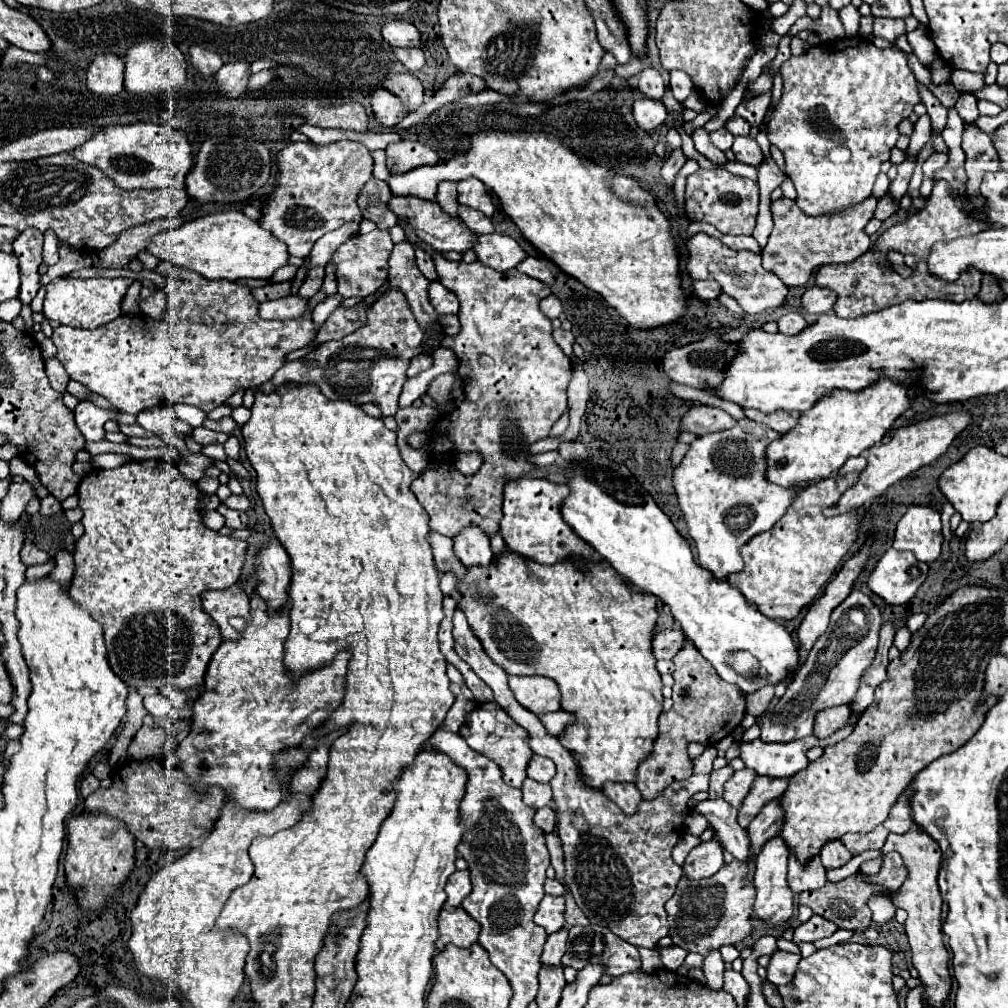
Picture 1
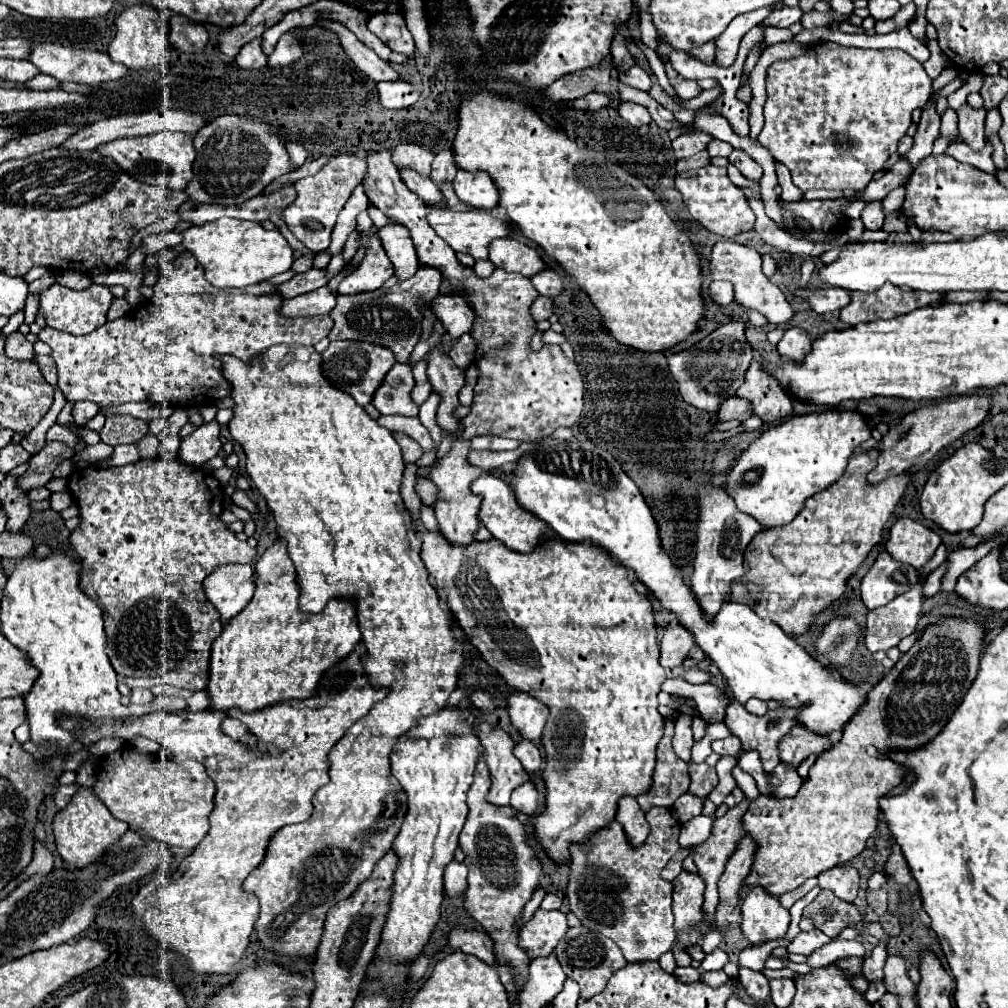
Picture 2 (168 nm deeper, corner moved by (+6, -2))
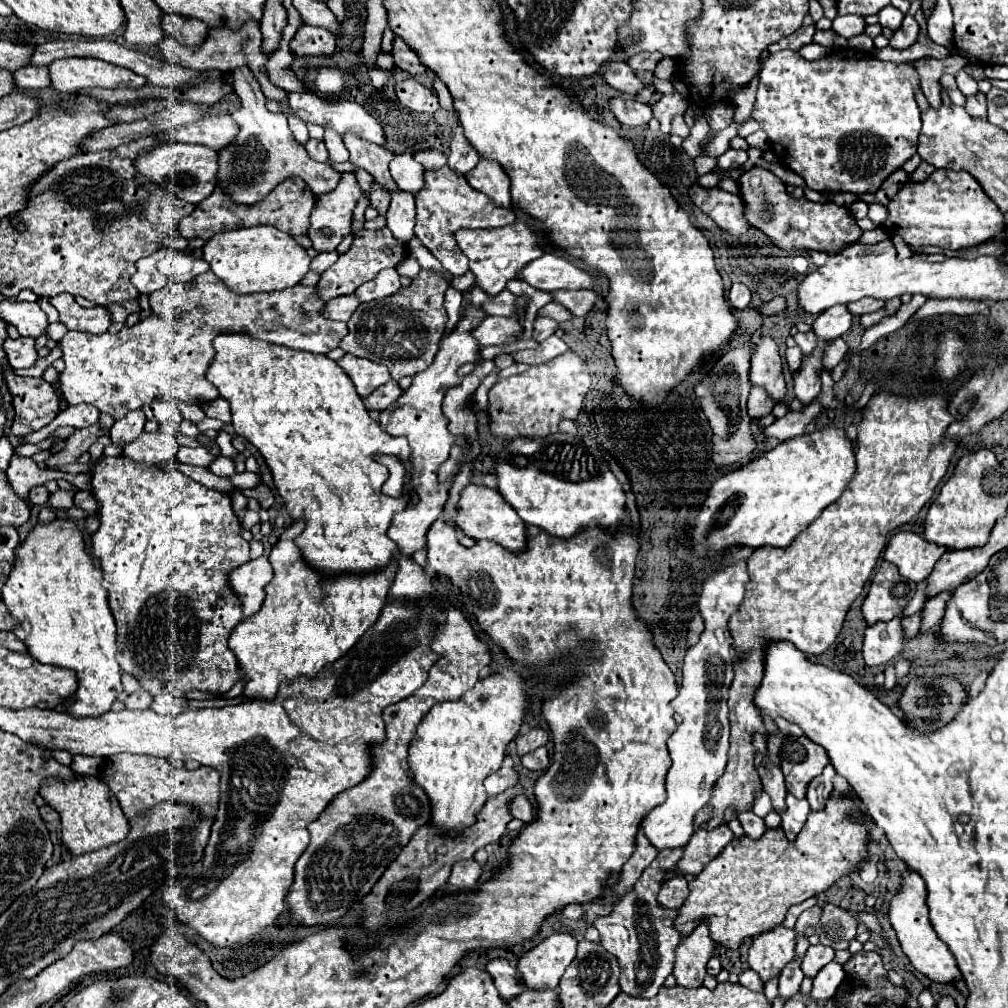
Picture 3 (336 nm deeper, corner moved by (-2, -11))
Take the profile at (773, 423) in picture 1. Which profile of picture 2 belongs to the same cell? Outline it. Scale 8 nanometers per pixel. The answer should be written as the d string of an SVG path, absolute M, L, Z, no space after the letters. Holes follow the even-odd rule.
M756 359L746 371L746 379L736 391L736 397L746 399L752 407L752 413L758 415L764 423L788 419L792 413L792 399L768 373L760 369Z

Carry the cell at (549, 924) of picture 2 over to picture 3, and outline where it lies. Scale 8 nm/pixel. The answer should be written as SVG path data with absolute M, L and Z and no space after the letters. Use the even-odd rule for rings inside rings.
M552 934L536 948L526 952L518 960L518 972L522 974L530 990L556 988L566 966L576 958L576 940L572 934Z

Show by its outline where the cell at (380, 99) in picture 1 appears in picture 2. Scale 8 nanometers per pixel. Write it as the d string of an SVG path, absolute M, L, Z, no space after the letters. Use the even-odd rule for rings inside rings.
M404 79L400 81L386 81L386 83L378 83L378 97L380 97L380 105L384 109L404 109L404 107L412 107L420 93L406 83Z

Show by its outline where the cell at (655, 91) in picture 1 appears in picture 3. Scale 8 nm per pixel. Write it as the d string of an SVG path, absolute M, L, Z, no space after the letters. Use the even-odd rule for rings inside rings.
M610 60L606 64L604 80L612 88L616 88L620 92L626 92L626 94L636 94L640 88L644 88L644 84L636 78L632 68L626 62L620 62L620 60Z

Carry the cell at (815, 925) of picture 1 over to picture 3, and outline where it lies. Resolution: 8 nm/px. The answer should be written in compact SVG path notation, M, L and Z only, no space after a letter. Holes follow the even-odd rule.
M818 944L818 946L810 946L810 948L808 948L806 956L802 958L800 968L802 968L804 976L814 978L814 976L818 974L818 970L824 968L824 966L826 966L828 962L832 962L832 960L834 960L834 950L828 948L828 946Z

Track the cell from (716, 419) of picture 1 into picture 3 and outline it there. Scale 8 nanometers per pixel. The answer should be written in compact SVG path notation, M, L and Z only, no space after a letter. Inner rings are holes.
M750 386L750 398L748 398L748 412L752 418L762 418L766 414L770 414L774 408L772 398L768 398L768 394L764 394L764 390L760 390L760 386Z

